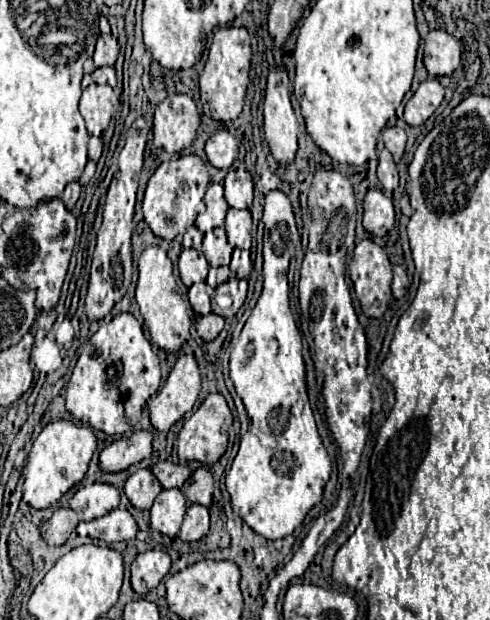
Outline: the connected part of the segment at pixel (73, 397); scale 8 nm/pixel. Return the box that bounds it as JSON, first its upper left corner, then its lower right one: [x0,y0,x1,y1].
[66,313,160,435]

